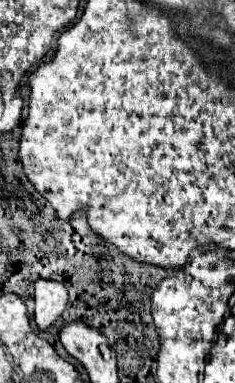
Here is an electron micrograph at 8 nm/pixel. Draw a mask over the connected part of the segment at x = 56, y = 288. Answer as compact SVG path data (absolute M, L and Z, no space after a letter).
M57 280L35 282L35 322L39 328L47 330L65 310L67 306L67 288Z

